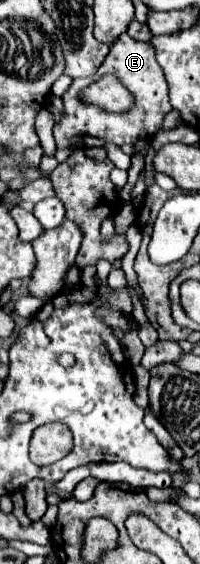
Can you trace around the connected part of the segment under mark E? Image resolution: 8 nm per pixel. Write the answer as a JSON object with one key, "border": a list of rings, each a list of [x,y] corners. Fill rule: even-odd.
{"border":[[[121,34],[113,44],[111,50],[107,54],[107,58],[103,60],[103,64],[99,66],[99,70],[95,72],[95,76],[89,78],[75,78],[69,86],[69,90],[61,96],[63,100],[63,116],[55,122],[53,126],[53,136],[57,142],[57,150],[61,148],[87,148],[87,146],[107,146],[107,144],[135,144],[137,140],[149,140],[153,138],[153,134],[157,134],[157,130],[161,130],[163,124],[163,116],[169,112],[169,96],[167,96],[167,82],[163,76],[161,66],[157,64],[155,58],[155,48],[149,42],[137,42],[127,34]],[[103,74],[113,74],[117,76],[127,88],[129,92],[135,96],[135,106],[125,112],[125,114],[109,114],[109,112],[101,112],[95,106],[83,106],[79,104],[79,90],[89,86],[93,80],[99,80]]]}

